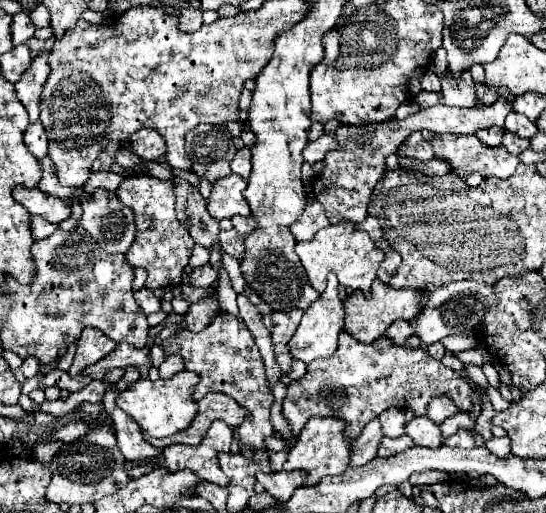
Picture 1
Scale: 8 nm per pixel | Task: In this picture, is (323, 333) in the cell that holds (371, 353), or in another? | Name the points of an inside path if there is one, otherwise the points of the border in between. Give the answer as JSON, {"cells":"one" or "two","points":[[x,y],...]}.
{"cells":"two","points":[[308,365],[318,358],[332,356],[337,350],[341,331],[343,331]]}

